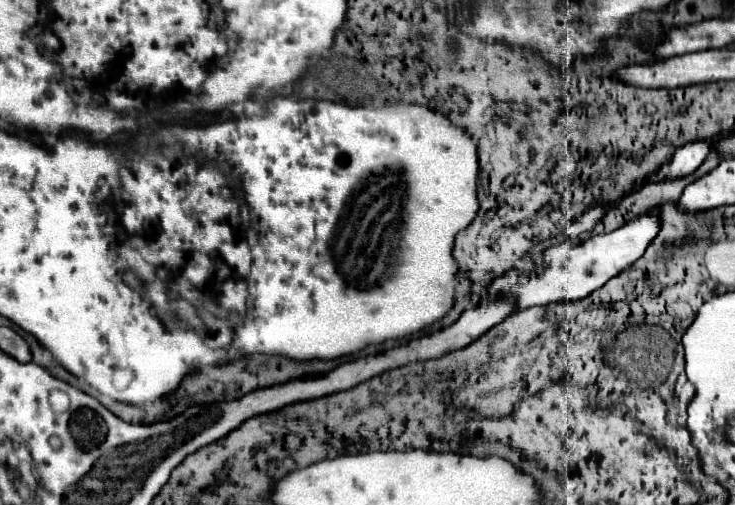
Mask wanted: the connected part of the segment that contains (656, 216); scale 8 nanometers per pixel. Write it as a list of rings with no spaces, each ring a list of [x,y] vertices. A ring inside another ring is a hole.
[[[651,207],[649,211],[637,215],[635,219],[627,221],[623,227],[607,235],[593,235],[581,245],[569,245],[567,241],[555,245],[557,251],[555,253],[545,251],[543,269],[541,273],[533,277],[527,277],[515,269],[507,271],[505,277],[497,279],[497,283],[489,287],[487,297],[499,295],[499,293],[511,295],[519,309],[527,309],[531,305],[547,305],[555,301],[583,299],[595,289],[603,287],[611,277],[629,269],[645,253],[645,249],[651,245],[651,241],[657,237],[659,231],[661,231],[661,207]]]

